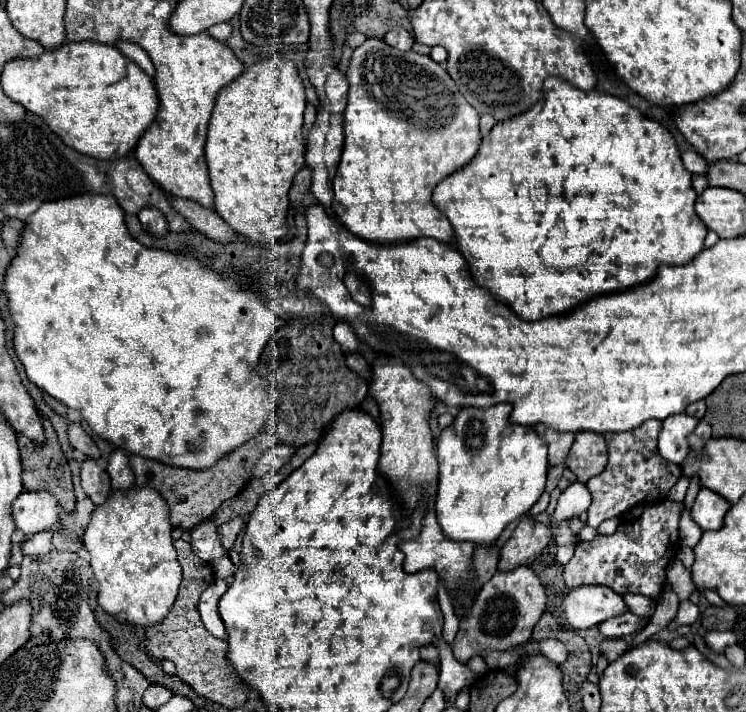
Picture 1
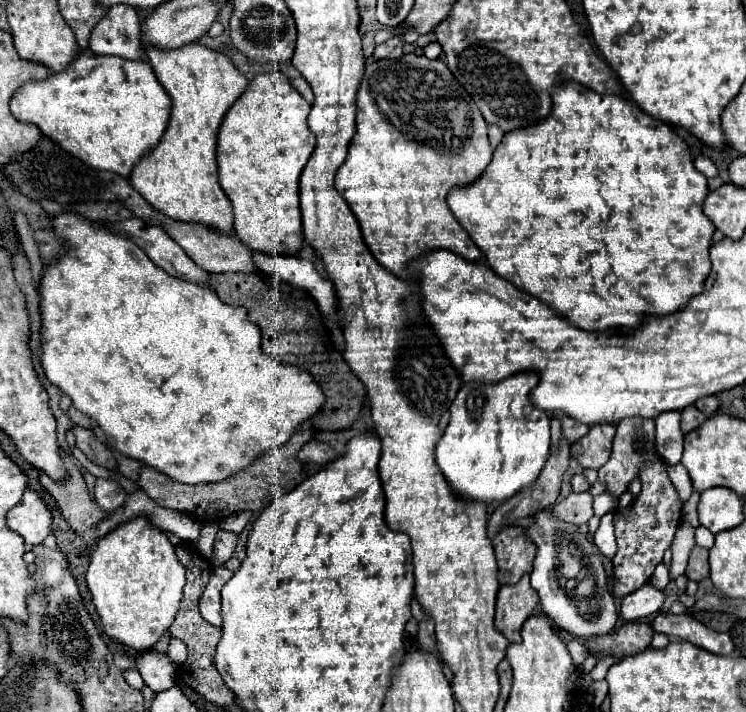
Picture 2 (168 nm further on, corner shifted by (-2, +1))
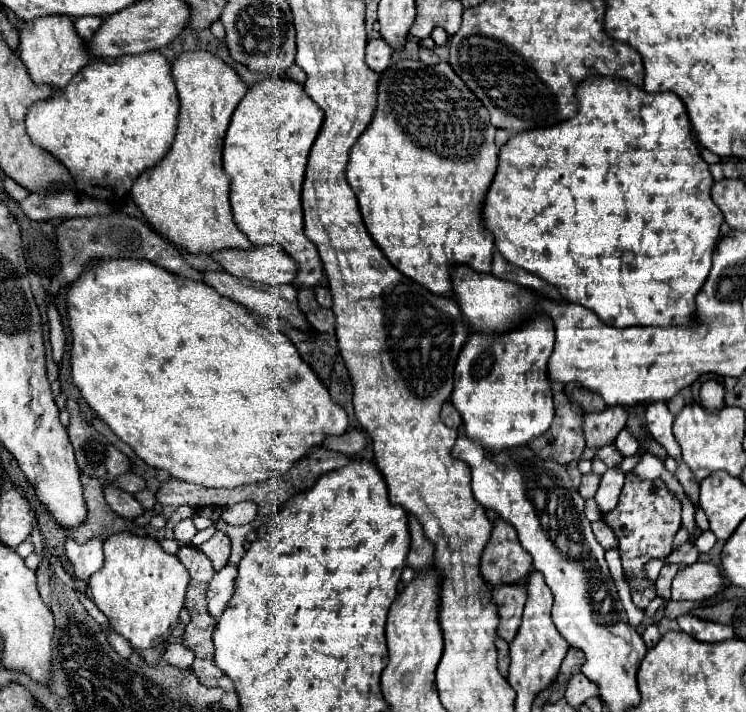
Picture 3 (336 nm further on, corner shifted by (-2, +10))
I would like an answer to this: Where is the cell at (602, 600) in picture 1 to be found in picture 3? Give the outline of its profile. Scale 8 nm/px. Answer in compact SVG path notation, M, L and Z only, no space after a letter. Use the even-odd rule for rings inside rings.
M693 563L677 571L671 585L671 599L701 601L711 599L723 589L721 573L711 563Z

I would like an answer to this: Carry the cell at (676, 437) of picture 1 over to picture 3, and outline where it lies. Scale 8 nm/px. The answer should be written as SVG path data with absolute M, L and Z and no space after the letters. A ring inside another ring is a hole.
M655 401L655 403L647 405L645 425L647 425L649 433L667 449L667 453L671 457L681 461L681 447L679 447L677 439L673 437L673 421L675 421L675 417L669 413L669 409L663 401Z

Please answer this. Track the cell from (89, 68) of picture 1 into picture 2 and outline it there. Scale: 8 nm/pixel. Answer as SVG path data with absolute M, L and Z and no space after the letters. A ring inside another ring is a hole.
M83 50L65 72L49 74L47 82L29 82L29 86L23 86L23 90L19 90L11 100L11 112L19 122L37 126L47 138L55 140L55 144L87 166L129 178L133 166L151 150L151 146L159 144L169 124L171 98L159 84L149 62L119 56L97 56Z

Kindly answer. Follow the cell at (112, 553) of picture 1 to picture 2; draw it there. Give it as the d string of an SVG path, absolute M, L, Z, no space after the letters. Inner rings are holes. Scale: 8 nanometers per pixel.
M135 518L115 528L91 556L87 588L97 608L105 634L141 652L153 648L175 620L183 598L185 568L175 556L169 538L145 518Z

